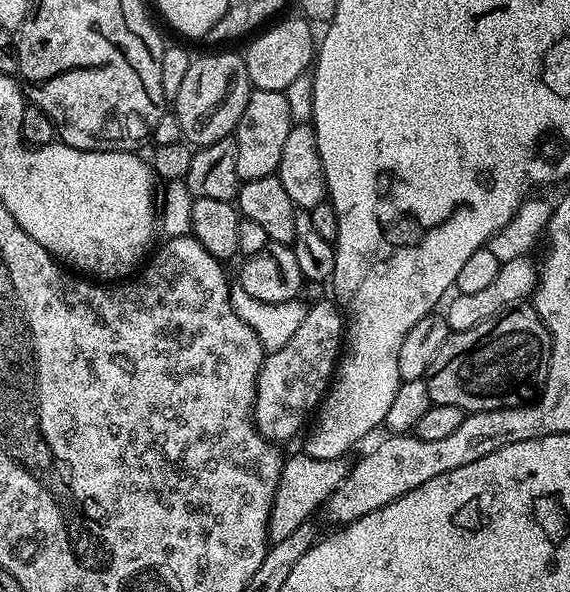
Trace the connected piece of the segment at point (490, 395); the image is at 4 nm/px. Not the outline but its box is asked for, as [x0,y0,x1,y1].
[423,300,552,413]

